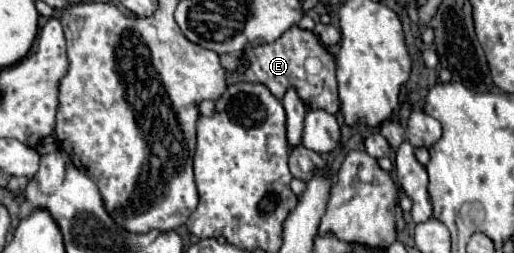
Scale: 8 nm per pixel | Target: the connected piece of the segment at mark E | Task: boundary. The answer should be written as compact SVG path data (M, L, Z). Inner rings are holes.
M289 28L279 40L271 44L263 44L251 50L245 50L237 56L233 54L221 54L221 64L227 72L227 84L237 82L251 82L251 84L265 84L273 96L279 100L285 96L285 92L295 86L301 100L305 100L307 108L321 108L329 114L337 114L339 102L337 102L337 80L335 80L335 56L329 54L329 50L319 42L319 36L313 34L313 30L303 28ZM243 58L247 58L249 66L239 72ZM307 62L313 62L307 66Z

